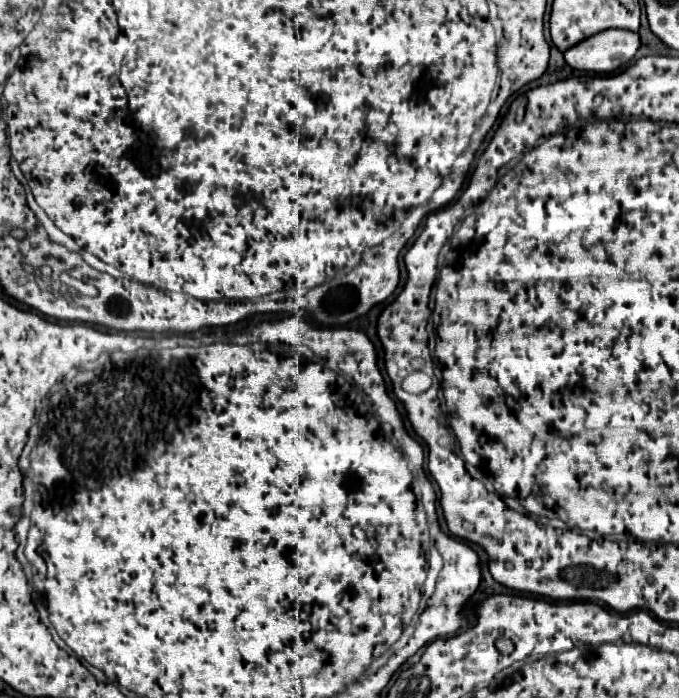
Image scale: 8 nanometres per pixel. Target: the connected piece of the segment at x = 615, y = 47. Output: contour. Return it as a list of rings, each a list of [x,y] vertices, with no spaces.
[[[602,30],[602,34],[594,34],[590,38],[584,38],[582,42],[578,42],[578,46],[566,50],[564,58],[574,70],[612,72],[612,70],[620,68],[622,64],[626,64],[636,54],[638,46],[640,46],[638,32],[630,32],[630,30]]]

